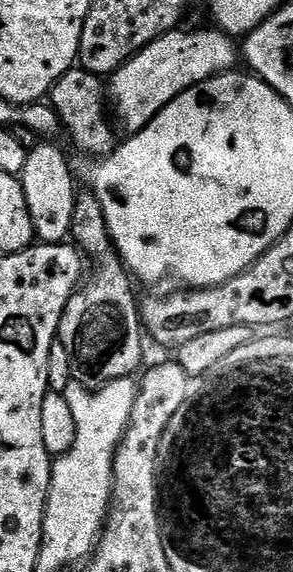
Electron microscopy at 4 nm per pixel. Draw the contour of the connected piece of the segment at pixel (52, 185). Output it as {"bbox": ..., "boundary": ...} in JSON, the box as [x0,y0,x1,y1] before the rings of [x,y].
{"bbox":[21,140,77,244],"boundary":[[[43,140],[38,144],[32,145],[27,151],[25,168],[21,175],[25,200],[29,208],[29,216],[33,220],[36,239],[43,244],[63,244],[71,238],[71,224],[73,222],[73,212],[77,201],[75,194],[75,178],[71,175],[71,166],[67,163],[67,158],[55,146],[50,146],[50,141]]]}

